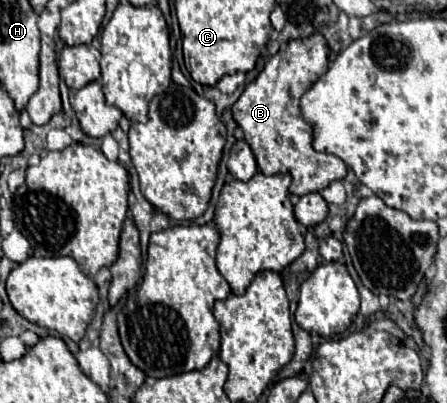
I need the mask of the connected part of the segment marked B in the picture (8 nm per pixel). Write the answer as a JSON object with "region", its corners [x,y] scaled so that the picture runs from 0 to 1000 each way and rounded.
{"region":[[[711,79],[689,94],[649,99],[635,124],[595,154],[577,194],[546,213],[546,228],[519,258],[519,288],[546,323],[550,352],[573,387],[577,422],[586,432],[649,432],[649,481],[662,486],[720,476],[738,452],[774,437],[774,407],[756,387],[720,382],[698,367],[702,318],[671,278],[671,243],[702,208],[702,199],[729,179],[734,134],[738,119],[729,94]]]}

